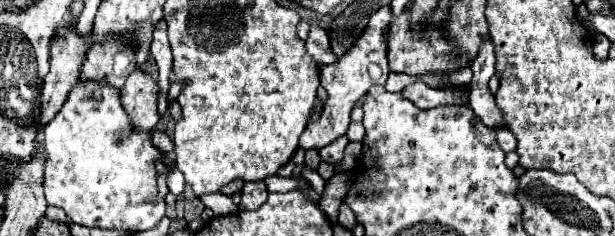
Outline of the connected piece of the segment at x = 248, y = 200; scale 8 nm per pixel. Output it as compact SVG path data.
M264 181L244 183L240 209L256 209L256 207L260 207L266 201L266 197L268 197L268 189L266 189Z

